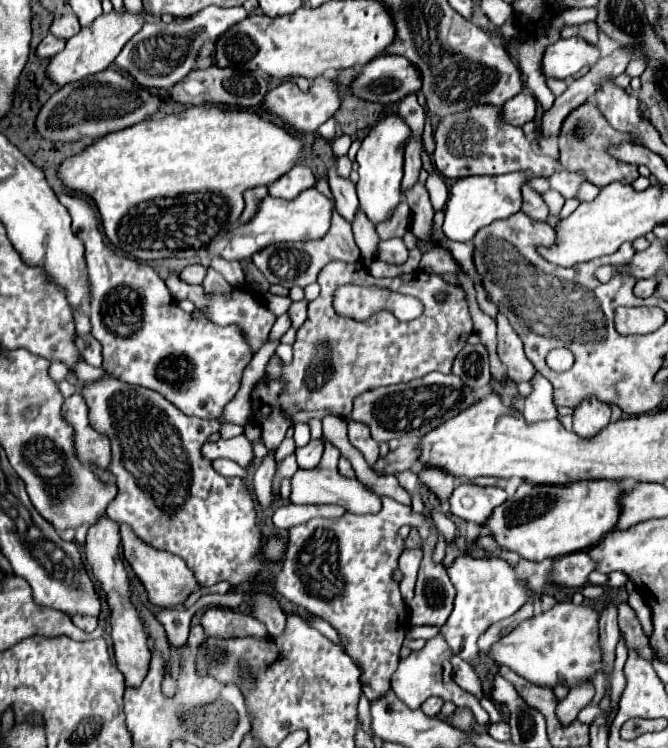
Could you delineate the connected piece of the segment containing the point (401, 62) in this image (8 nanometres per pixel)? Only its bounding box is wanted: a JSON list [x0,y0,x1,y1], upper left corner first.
[350,54,420,104]

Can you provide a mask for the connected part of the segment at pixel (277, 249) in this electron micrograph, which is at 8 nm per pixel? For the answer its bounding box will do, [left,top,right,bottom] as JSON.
[252,212,360,288]

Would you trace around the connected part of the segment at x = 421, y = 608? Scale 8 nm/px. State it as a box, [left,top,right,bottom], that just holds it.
[408,526,454,628]

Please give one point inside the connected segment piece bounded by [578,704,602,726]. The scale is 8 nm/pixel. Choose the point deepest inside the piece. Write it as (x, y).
(587, 715)

